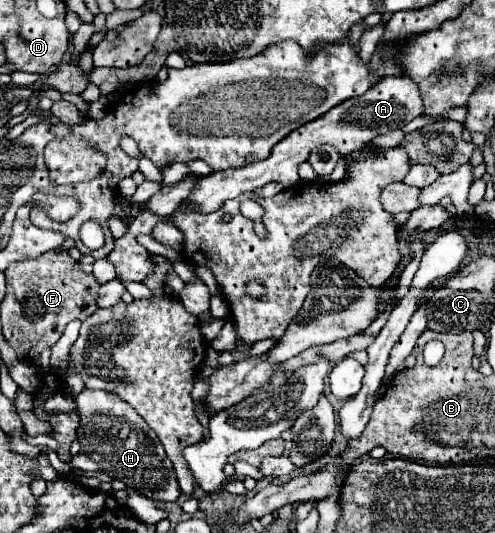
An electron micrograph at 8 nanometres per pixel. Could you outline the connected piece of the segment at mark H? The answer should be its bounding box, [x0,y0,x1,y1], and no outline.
[72,390,180,502]

